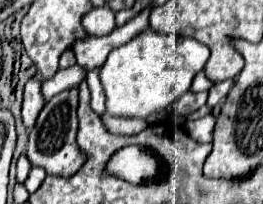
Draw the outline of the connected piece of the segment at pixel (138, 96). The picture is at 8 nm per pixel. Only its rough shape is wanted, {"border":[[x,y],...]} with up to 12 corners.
{"border":[[146,29],[100,69],[108,113],[168,109],[208,47]]}

